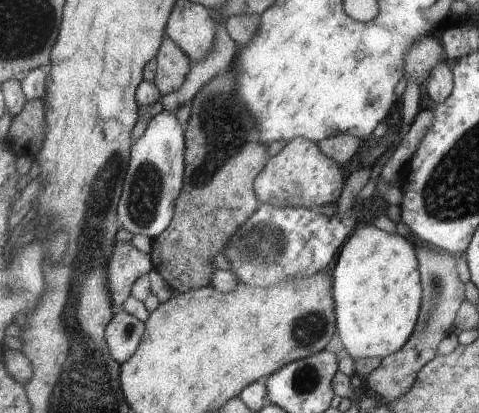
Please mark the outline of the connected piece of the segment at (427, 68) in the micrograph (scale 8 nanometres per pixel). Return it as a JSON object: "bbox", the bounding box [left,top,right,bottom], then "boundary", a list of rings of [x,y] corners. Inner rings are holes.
{"bbox":[403,37,445,84],"boundary":[[[428,37],[415,43],[403,57],[403,71],[407,80],[416,79],[420,84],[428,79],[434,68],[445,61],[444,46],[438,37]]]}

